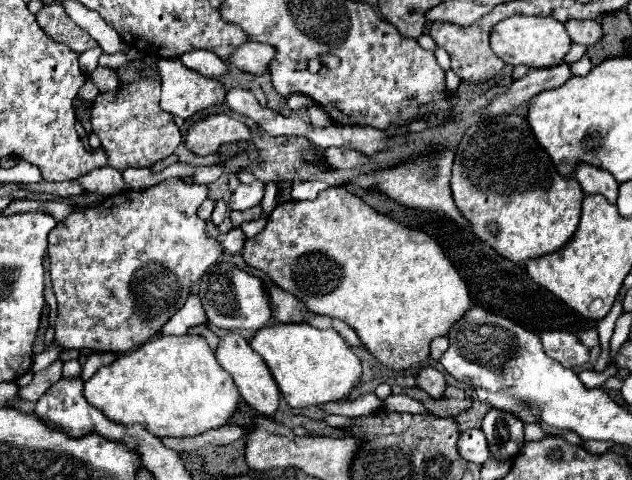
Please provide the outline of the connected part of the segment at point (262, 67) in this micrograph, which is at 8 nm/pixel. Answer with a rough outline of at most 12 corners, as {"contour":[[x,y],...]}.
{"contour":[[247,42],[231,64],[257,76],[269,70],[273,46]]}

